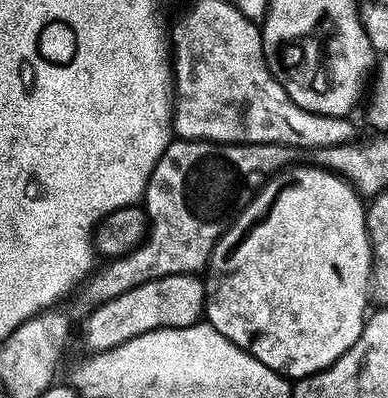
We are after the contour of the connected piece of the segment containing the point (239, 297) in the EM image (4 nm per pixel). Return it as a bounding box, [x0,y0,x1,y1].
[205,165,371,380]

